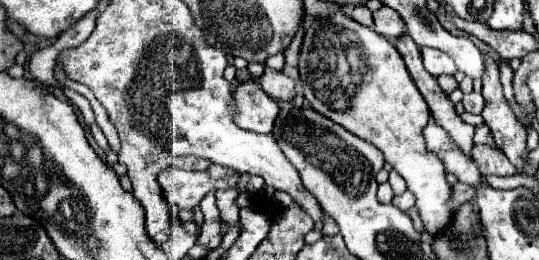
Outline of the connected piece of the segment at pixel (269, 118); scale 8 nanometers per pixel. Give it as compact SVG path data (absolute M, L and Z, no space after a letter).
M255 82L239 84L233 92L233 120L237 126L257 134L269 134L279 114L277 100L267 96Z

